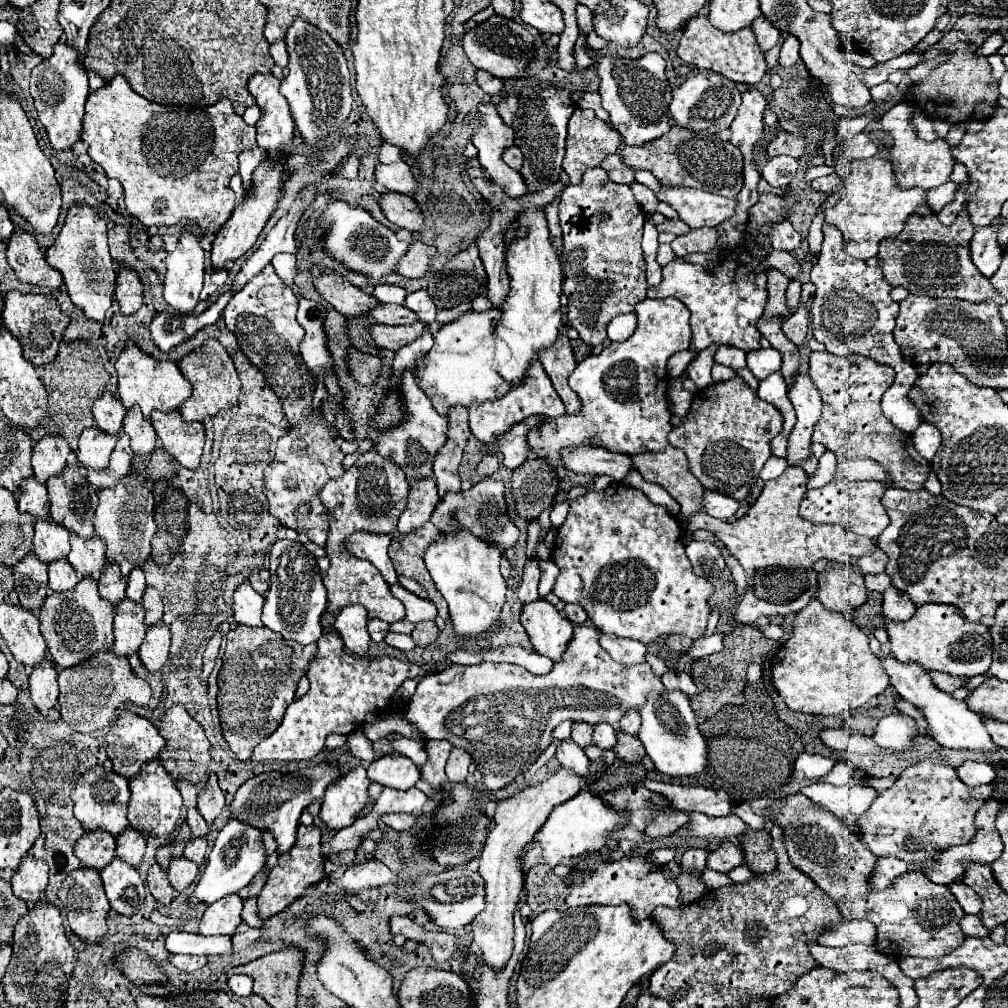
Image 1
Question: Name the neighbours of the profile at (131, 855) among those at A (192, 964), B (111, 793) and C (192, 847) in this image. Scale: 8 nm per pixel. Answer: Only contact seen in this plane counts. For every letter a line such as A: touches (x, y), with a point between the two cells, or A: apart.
A: apart
B: touches (122, 831)
C: apart

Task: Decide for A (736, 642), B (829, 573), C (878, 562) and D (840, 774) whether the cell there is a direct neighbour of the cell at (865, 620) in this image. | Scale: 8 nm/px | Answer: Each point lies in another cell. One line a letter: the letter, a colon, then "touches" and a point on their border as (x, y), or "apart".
A: apart
B: touches (860, 605)
C: apart
D: apart

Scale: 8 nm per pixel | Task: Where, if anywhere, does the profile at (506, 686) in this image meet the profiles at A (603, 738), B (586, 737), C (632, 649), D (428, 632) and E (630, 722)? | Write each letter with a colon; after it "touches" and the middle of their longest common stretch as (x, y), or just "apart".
A: touches (605, 722)
B: touches (583, 721)
C: touches (612, 656)
D: apart
E: touches (625, 712)

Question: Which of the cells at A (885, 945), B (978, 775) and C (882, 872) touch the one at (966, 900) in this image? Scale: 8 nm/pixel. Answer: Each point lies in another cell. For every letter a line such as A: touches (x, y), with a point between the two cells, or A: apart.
A: touches (956, 900)
B: apart
C: apart

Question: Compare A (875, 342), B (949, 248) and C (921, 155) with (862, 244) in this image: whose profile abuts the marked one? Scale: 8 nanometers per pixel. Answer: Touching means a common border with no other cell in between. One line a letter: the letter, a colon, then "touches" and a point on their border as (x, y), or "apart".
A: touches (843, 242)
B: touches (901, 230)
C: touches (891, 164)

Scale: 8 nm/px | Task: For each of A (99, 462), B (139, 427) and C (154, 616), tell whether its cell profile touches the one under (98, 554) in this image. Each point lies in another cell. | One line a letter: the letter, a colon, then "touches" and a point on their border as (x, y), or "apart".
A: apart
B: apart
C: apart

